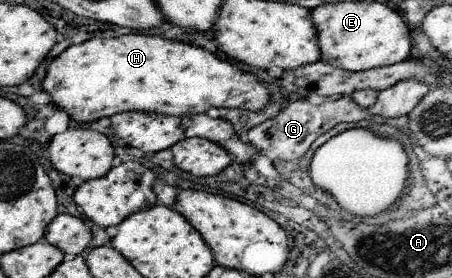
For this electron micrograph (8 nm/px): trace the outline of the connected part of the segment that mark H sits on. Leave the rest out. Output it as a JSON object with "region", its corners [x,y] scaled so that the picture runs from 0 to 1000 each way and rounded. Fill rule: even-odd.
{"region":[[[279,122],[259,137],[199,140],[177,158],[162,158],[144,176],[131,201],[126,201],[108,234],[102,270],[93,291],[93,317],[113,342],[115,378],[124,392],[144,396],[159,432],[166,432],[173,450],[199,450],[206,435],[215,435],[226,421],[246,421],[254,410],[270,410],[272,403],[321,403],[341,410],[361,410],[372,417],[403,417],[409,410],[454,410],[465,385],[480,388],[542,388],[553,396],[577,396],[582,381],[595,363],[595,327],[591,320],[591,291],[577,299],[569,291],[564,266],[533,255],[529,241],[515,241],[511,223],[482,212],[471,191],[465,191],[454,173],[442,173],[425,158],[412,158],[400,147],[385,147],[383,140],[363,140],[352,122]]]}

